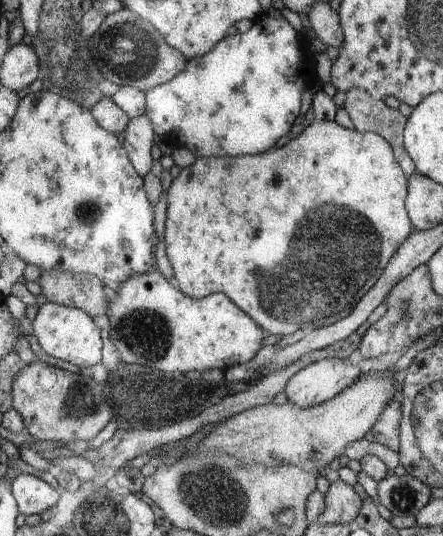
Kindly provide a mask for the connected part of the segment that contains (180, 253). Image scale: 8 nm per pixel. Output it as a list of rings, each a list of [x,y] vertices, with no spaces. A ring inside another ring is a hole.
[[[315,120],[315,121],[314,121],[314,123],[312,123],[312,125],[308,125],[308,127],[306,127],[306,128],[305,128],[305,129],[303,129],[303,131],[302,131],[302,132],[301,132],[301,133],[300,133],[300,135],[298,135],[298,137],[296,137],[296,139],[292,139],[292,140],[291,140],[291,141],[290,141],[290,143],[288,143],[288,144],[287,144],[287,145],[284,145],[284,147],[282,147],[282,148],[280,148],[280,149],[276,149],[276,151],[272,151],[272,153],[262,153],[262,155],[248,155],[248,157],[246,157],[246,155],[244,155],[244,157],[218,157],[218,159],[216,159],[216,157],[206,157],[206,156],[205,156],[205,157],[202,157],[202,159],[196,159],[196,161],[194,161],[194,163],[192,163],[192,165],[188,165],[188,167],[184,167],[184,169],[181,169],[181,171],[180,171],[180,175],[178,175],[178,177],[174,177],[174,179],[173,179],[173,181],[172,181],[172,185],[171,185],[171,187],[170,187],[170,189],[168,189],[168,192],[167,192],[167,193],[168,193],[168,210],[167,210],[167,219],[166,219],[166,227],[164,227],[164,232],[163,232],[163,234],[164,234],[164,241],[165,241],[165,242],[166,242],[166,254],[167,254],[167,256],[168,256],[168,259],[169,259],[169,260],[170,260],[170,263],[171,263],[171,264],[172,264],[172,268],[173,268],[173,269],[174,269],[174,279],[176,279],[176,280],[177,280],[177,281],[178,281],[178,287],[180,287],[180,288],[181,288],[181,291],[182,291],[182,292],[184,292],[184,293],[185,293],[185,295],[188,295],[188,296],[189,296],[189,297],[190,297],[190,298],[195,298],[195,299],[201,299],[201,298],[204,298],[204,297],[207,297],[207,296],[208,296],[208,295],[211,295],[211,294],[214,294],[214,293],[217,293],[217,292],[221,292],[221,293],[224,293],[224,295],[226,295],[226,296],[228,296],[228,297],[229,297],[229,299],[230,299],[230,300],[232,300],[232,301],[233,301],[233,303],[234,303],[234,304],[236,304],[236,305],[237,305],[237,307],[238,307],[238,308],[240,308],[240,309],[241,309],[241,311],[244,311],[244,312],[245,312],[245,313],[246,313],[246,314],[247,314],[247,315],[248,315],[248,316],[249,316],[249,317],[250,317],[250,318],[251,318],[251,319],[252,319],[252,320],[253,320],[253,321],[254,321],[254,322],[255,322],[255,323],[256,323],[256,324],[257,324],[257,325],[258,325],[258,326],[259,326],[259,327],[260,327],[260,328],[261,328],[261,329],[262,329],[262,330],[263,330],[263,331],[264,331],[264,332],[265,332],[265,333],[266,333],[266,334],[267,334],[267,335],[278,335],[278,337],[281,337],[281,338],[283,338],[283,337],[284,337],[284,336],[286,336],[286,335],[290,335],[290,334],[293,334],[293,333],[296,333],[296,331],[298,331],[298,330],[301,330],[301,329],[304,329],[304,327],[306,327],[306,325],[312,325],[312,328],[313,328],[313,329],[314,329],[314,327],[316,327],[316,329],[318,329],[318,328],[322,328],[322,327],[325,327],[325,326],[330,326],[330,325],[331,325],[331,324],[334,324],[334,321],[338,321],[338,319],[342,319],[342,317],[346,317],[346,315],[350,315],[350,313],[352,313],[352,309],[354,309],[354,305],[356,305],[356,303],[358,303],[358,301],[360,301],[360,299],[362,299],[362,297],[364,297],[364,295],[366,295],[366,293],[368,293],[368,291],[370,291],[370,287],[372,287],[372,285],[374,285],[374,283],[376,283],[376,281],[378,281],[378,279],[376,279],[376,277],[380,277],[380,278],[381,278],[381,276],[382,276],[382,275],[383,275],[383,274],[384,274],[384,272],[385,272],[385,268],[386,268],[386,267],[387,267],[387,266],[389,266],[389,262],[390,262],[390,259],[391,259],[391,258],[393,258],[393,256],[394,256],[394,255],[395,255],[395,254],[397,254],[397,250],[398,250],[398,247],[399,247],[399,246],[401,246],[401,244],[402,244],[402,243],[405,243],[405,242],[406,242],[406,239],[407,239],[407,238],[409,238],[409,236],[410,236],[410,235],[411,235],[411,233],[412,233],[412,225],[410,225],[410,217],[409,217],[409,216],[408,216],[408,215],[406,215],[406,209],[405,209],[405,198],[406,198],[406,177],[404,177],[404,173],[402,173],[402,168],[401,168],[401,165],[400,165],[400,161],[398,161],[398,160],[397,160],[397,159],[396,159],[396,153],[394,153],[394,152],[393,152],[393,147],[392,147],[392,145],[390,145],[390,144],[389,144],[389,143],[388,143],[388,141],[386,141],[386,140],[384,140],[384,139],[383,139],[383,138],[382,138],[382,137],[381,137],[381,136],[380,136],[380,135],[377,135],[377,134],[376,134],[376,133],[373,133],[373,132],[358,132],[358,131],[357,131],[357,130],[356,130],[356,129],[354,129],[354,128],[353,128],[353,127],[349,127],[349,128],[344,128],[344,127],[341,127],[341,125],[340,125],[340,124],[338,124],[338,123],[337,123],[337,122],[336,122],[336,121],[332,121],[332,122],[330,122],[330,121],[328,121],[328,122],[326,122],[326,121],[325,121],[325,120],[323,120],[323,121],[319,121],[319,120]],[[336,277],[346,277],[346,279],[348,279],[348,277],[358,277],[358,279],[348,279],[348,281],[346,281],[346,279],[336,279]],[[362,277],[372,277],[372,279],[362,279]],[[344,281],[346,281],[346,291],[344,291]]]

